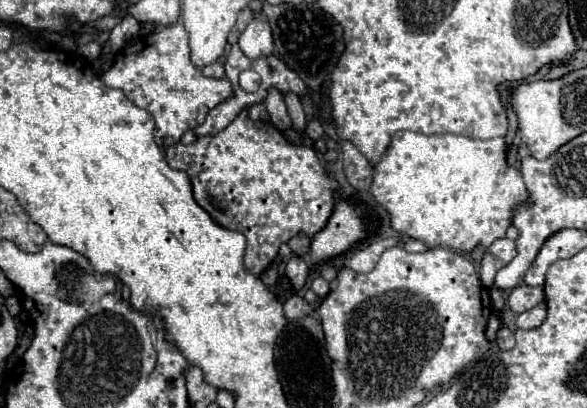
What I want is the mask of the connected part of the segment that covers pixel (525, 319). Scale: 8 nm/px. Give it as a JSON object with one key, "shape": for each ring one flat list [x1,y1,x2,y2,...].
{"shape":[[540,302,540,304,534,306,532,310,526,310,526,312,518,314,518,318,516,318,516,326,518,326,518,328,532,330,532,328,538,328,544,320,546,320,546,304]]}

